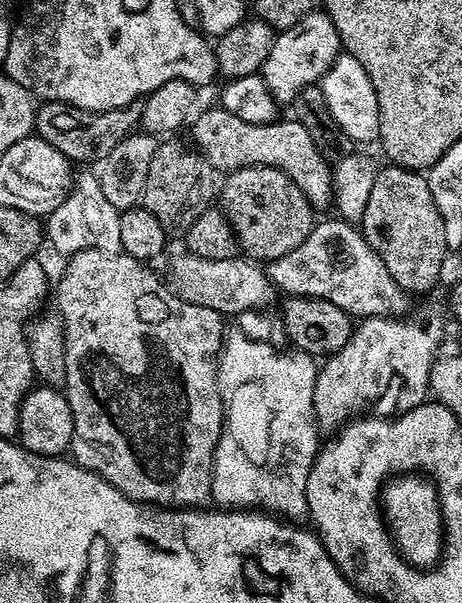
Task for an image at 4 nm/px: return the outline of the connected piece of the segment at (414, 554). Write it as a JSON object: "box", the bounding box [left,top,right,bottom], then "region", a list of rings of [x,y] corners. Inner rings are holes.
{"box":[379,473,444,567],"region":[[[403,473],[382,486],[379,503],[390,538],[401,555],[414,567],[436,566],[444,547],[444,523],[436,486],[420,474]]]}

